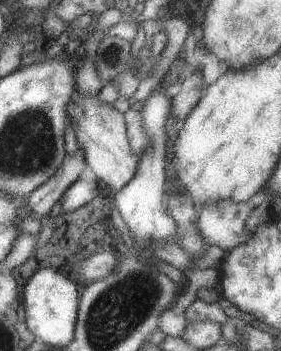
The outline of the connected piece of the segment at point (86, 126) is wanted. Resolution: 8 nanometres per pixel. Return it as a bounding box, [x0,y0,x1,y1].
[65,87,141,191]

